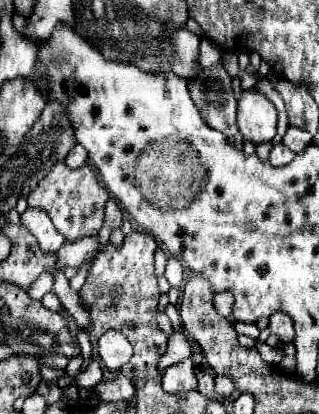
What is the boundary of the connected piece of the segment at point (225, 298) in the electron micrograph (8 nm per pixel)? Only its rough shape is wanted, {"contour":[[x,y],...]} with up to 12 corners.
{"contour":[[230,291],[214,295],[214,307],[222,317],[232,315],[234,300]]}

